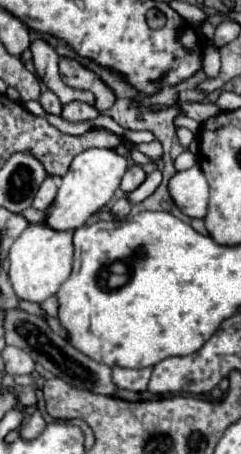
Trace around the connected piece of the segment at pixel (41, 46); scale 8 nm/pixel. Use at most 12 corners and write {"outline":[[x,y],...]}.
{"outline":[[46,41],[30,45],[38,77],[60,103],[94,103],[88,91],[70,89],[58,71],[58,53]]}

